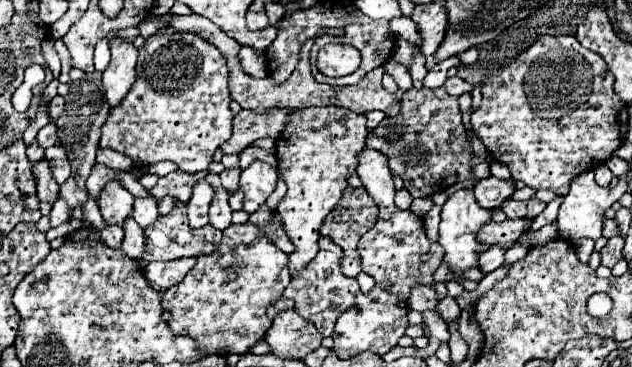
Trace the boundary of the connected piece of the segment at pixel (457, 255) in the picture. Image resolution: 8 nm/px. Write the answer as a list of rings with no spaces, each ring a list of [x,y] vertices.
[[[462,189],[458,193],[454,193],[452,197],[448,197],[448,201],[442,207],[442,221],[440,221],[440,239],[438,243],[444,247],[444,257],[442,263],[448,265],[452,277],[444,283],[448,289],[450,297],[460,297],[464,293],[462,281],[466,279],[466,271],[472,267],[478,267],[478,249],[480,249],[480,241],[478,241],[478,231],[492,221],[492,209],[484,209],[478,205],[478,201],[474,199],[472,189]]]

